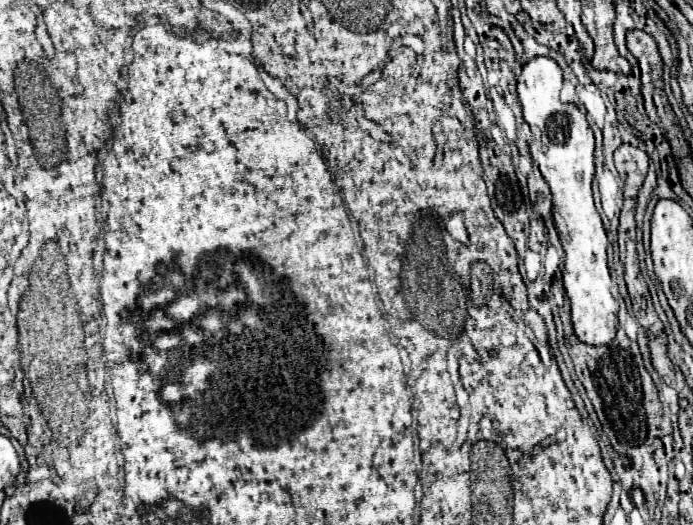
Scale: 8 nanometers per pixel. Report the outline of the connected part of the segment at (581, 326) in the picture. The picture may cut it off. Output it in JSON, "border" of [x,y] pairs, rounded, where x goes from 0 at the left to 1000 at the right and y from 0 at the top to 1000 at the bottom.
{"border":[[[775,107],[755,126],[746,149],[746,179],[758,232],[781,248],[781,270],[789,278],[778,324],[798,370],[798,411],[807,457],[815,476],[812,541],[824,579],[824,610],[838,651],[853,659],[879,655],[890,629],[893,579],[882,560],[882,526],[876,510],[876,446],[859,400],[853,343],[859,331],[859,263],[844,217],[827,198],[812,198],[807,175],[812,164],[812,133],[798,110]]]}

